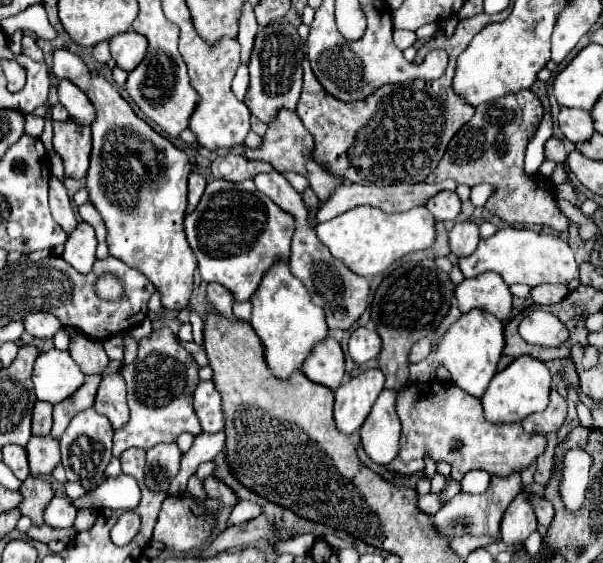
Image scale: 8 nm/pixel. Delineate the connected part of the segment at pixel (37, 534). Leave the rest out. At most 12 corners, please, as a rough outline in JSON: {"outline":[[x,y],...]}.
{"outline":[[46,523],[32,525],[26,535],[48,544],[61,540],[68,544],[76,530],[52,529]]}

